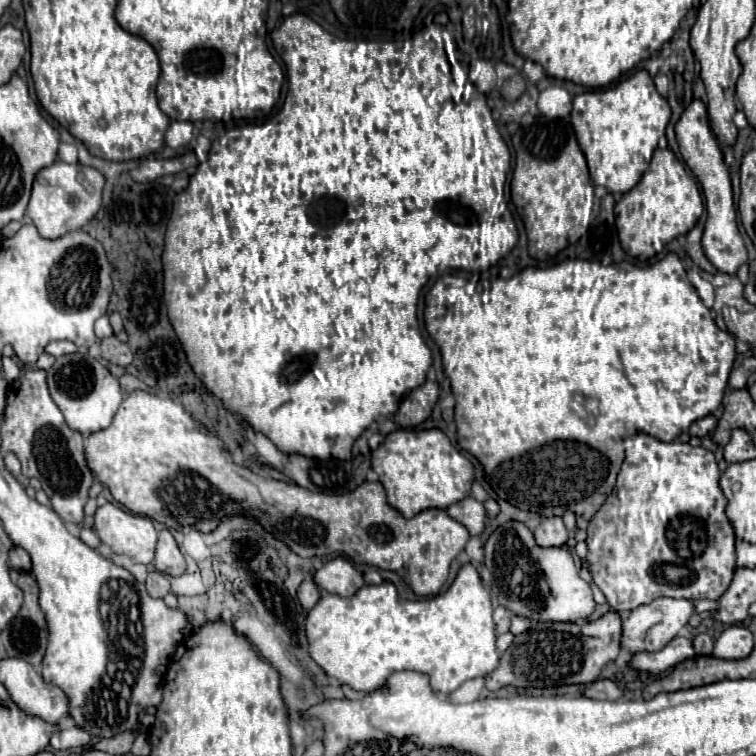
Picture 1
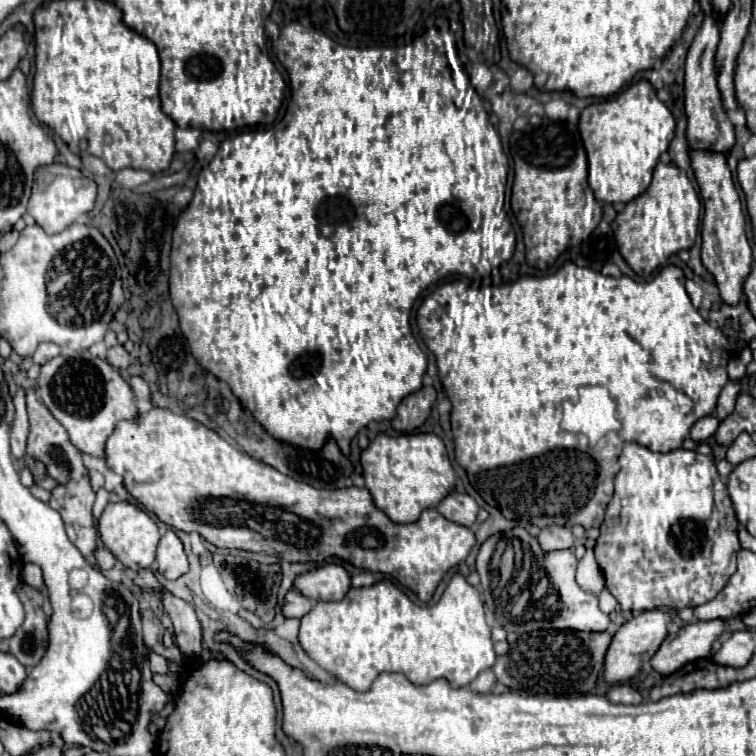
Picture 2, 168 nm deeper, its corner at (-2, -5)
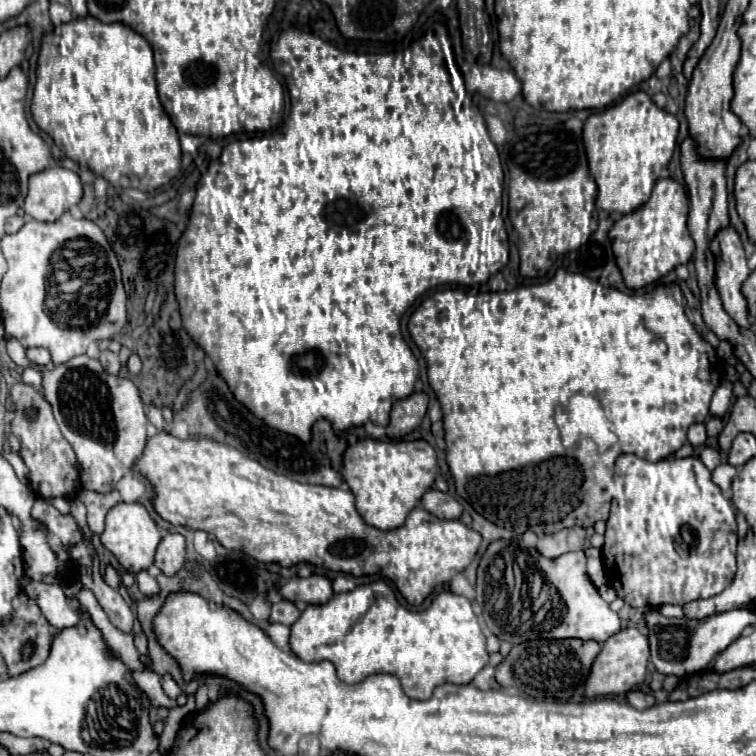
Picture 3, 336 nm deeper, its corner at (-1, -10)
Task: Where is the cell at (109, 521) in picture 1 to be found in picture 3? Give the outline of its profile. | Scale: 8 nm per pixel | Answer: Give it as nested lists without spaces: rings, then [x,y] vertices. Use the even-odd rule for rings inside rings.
[[[118,503],[116,507],[112,507],[106,515],[106,529],[100,535],[102,545],[110,553],[114,553],[118,563],[132,575],[148,569],[154,563],[154,553],[156,553],[160,539],[162,539],[160,529],[150,519],[146,507],[140,503]]]

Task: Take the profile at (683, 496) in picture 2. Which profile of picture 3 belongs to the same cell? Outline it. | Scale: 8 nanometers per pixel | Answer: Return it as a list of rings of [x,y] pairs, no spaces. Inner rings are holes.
[[[620,455],[616,459],[616,467],[614,467],[614,479],[620,483],[620,489],[616,491],[616,495],[612,497],[612,509],[610,509],[610,517],[606,521],[606,543],[602,547],[602,557],[604,557],[604,567],[608,569],[608,583],[610,587],[616,591],[616,595],[628,603],[634,609],[658,609],[660,605],[686,605],[690,601],[698,601],[698,599],[708,599],[712,595],[722,593],[726,587],[732,585],[734,575],[736,575],[736,545],[738,545],[738,537],[736,537],[736,515],[732,509],[732,503],[722,495],[720,487],[712,481],[710,471],[702,465],[700,459],[696,457],[668,457],[662,459],[658,463],[650,463],[646,459],[640,459],[636,455]]]

